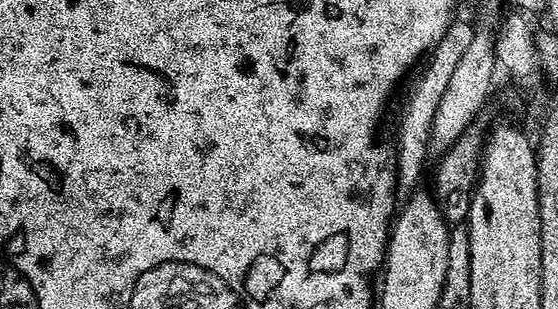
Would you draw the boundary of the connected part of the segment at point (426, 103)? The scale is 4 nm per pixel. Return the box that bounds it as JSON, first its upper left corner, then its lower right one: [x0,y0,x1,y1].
[394,21,474,191]

